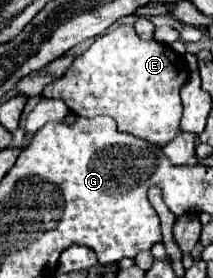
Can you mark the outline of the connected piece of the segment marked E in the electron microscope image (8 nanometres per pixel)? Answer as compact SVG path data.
M115 26L95 38L91 48L75 58L63 78L43 90L43 98L59 98L75 116L111 116L119 132L137 136L157 146L165 146L179 130L181 98L179 90L189 80L185 58L157 40L141 40L133 26Z

